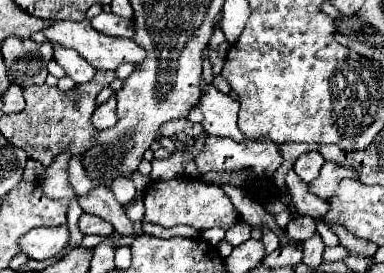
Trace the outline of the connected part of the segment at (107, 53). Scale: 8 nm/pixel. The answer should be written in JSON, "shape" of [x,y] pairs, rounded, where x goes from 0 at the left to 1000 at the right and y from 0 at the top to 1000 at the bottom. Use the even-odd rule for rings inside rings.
{"shape":[[[138,70],[133,92],[122,106],[112,106],[112,128],[159,165],[159,172],[180,172],[195,179],[206,201],[216,201],[247,253],[305,253],[320,231],[367,231],[378,209],[378,187],[346,150],[346,143],[320,143],[320,136],[279,136],[268,121],[253,121],[232,70],[216,77],[169,77],[169,70]]]}

